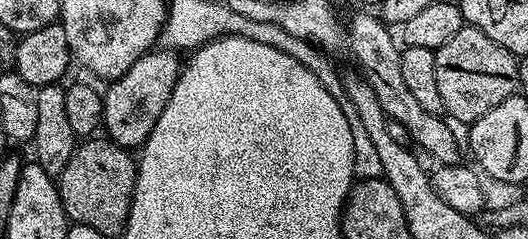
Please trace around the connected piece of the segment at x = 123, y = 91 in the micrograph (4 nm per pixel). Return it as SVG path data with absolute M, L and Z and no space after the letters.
M151 49L141 55L132 65L132 69L128 69L128 73L113 80L107 86L110 88L105 88L102 97L102 127L110 142L115 143L117 147L141 148L152 133L160 113L164 113L172 97L172 89L176 89L178 74L184 66L183 60L178 60L173 50L158 50Z

